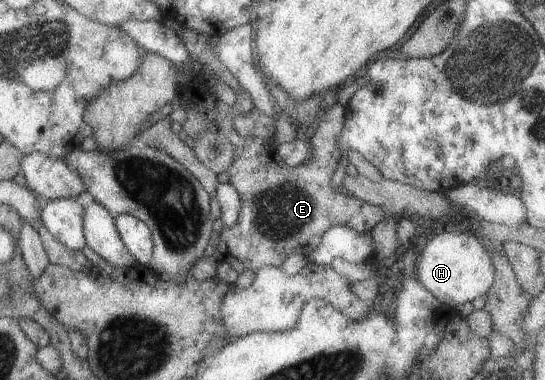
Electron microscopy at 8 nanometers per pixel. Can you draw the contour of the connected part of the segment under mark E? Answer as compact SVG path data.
M239 88L235 93L233 106L227 106L217 101L217 113L214 114L217 129L229 140L233 146L233 164L224 170L224 179L237 190L241 198L241 206L237 216L237 222L229 228L222 228L217 244L216 256L218 259L228 262L237 273L244 270L259 270L262 266L272 266L280 268L282 262L291 255L303 255L306 257L311 251L315 250L323 233L328 228L335 225L349 226L355 232L369 232L375 224L383 220L386 216L377 206L368 202L363 202L358 198L335 191L330 187L331 174L342 157L339 148L337 148L337 135L343 128L345 108L339 103L332 105L326 111L322 112L315 128L307 138L314 145L313 151L309 152L309 157L305 162L297 166L289 166L279 160L275 154L275 148L272 141L266 141L260 138L243 138L233 130L233 116L245 112L251 112L254 106L251 97L243 88Z

